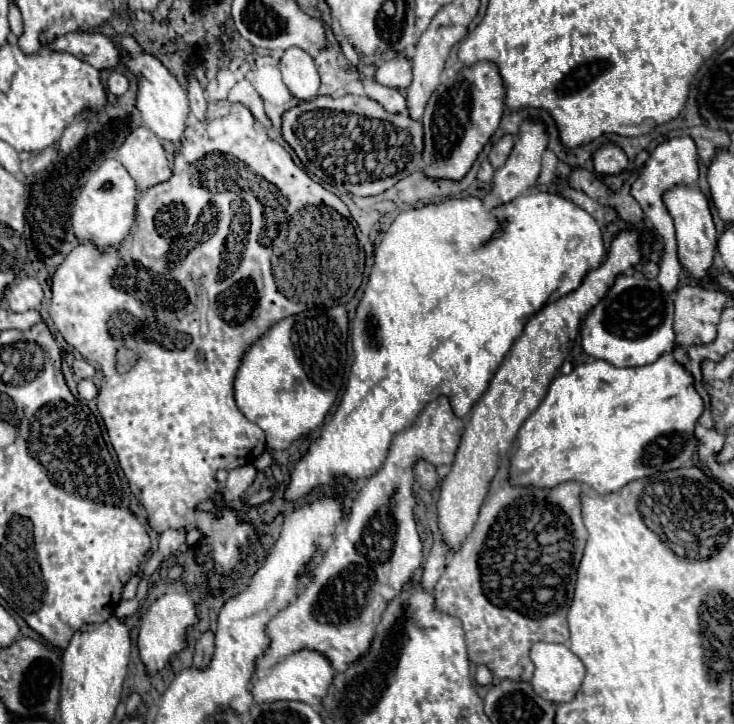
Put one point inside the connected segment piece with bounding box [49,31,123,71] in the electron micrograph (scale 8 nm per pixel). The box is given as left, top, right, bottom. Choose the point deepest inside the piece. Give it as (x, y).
(100, 51)

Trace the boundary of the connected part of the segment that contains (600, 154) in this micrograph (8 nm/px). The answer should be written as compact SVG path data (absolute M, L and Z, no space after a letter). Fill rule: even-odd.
M605 145L593 155L593 163L597 173L619 173L627 167L627 155L615 145Z

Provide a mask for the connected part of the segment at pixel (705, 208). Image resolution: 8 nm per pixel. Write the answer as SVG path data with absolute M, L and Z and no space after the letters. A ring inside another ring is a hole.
M675 187L663 195L665 205L669 215L675 221L675 231L677 231L677 253L679 253L679 263L681 267L689 273L691 279L699 283L711 281L711 267L713 267L713 257L717 251L717 231L715 223L711 219L709 203L705 195L699 189L687 189L687 187Z

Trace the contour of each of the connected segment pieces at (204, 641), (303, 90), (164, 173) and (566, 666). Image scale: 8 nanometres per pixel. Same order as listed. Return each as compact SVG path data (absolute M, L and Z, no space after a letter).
M205 631L201 639L195 643L195 655L193 655L193 665L203 669L213 655L213 631Z
M289 47L279 61L279 69L291 95L295 95L301 101L317 97L319 75L313 57L307 51L299 47Z
M137 127L131 131L131 135L119 147L117 159L143 191L169 181L173 175L159 137L155 137L155 133L151 133L147 127Z
M535 643L531 647L535 673L531 685L539 697L551 703L565 703L575 697L585 677L581 659L559 643Z

